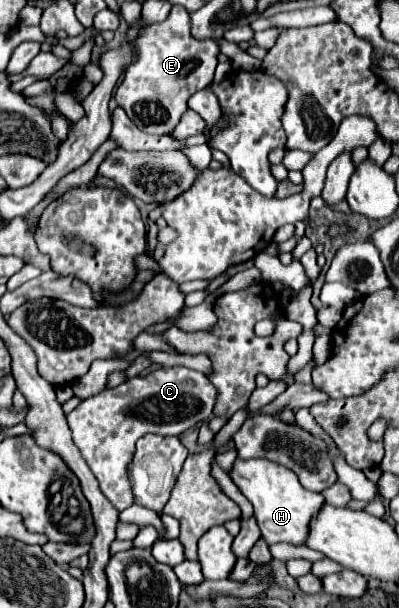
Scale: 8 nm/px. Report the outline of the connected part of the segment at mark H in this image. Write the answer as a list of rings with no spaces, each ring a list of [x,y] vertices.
[[[238,458],[230,472],[230,478],[242,490],[242,494],[252,502],[256,522],[258,522],[262,538],[268,542],[268,546],[278,544],[278,542],[306,546],[312,518],[324,506],[322,494],[302,488],[296,474],[292,474],[292,470],[288,470],[280,464],[274,464],[270,460],[262,460],[262,458],[256,458],[256,460]]]

